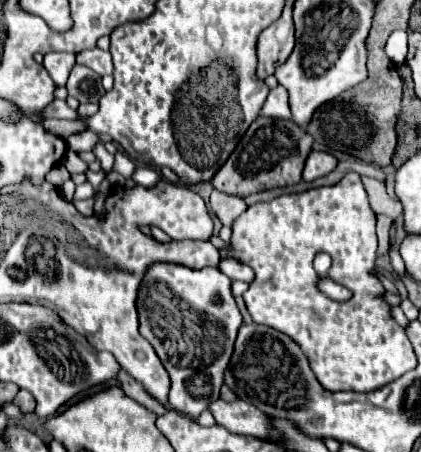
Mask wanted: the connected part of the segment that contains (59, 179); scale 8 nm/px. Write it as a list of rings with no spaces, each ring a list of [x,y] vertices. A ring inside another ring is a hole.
[[[56,164],[48,174],[46,174],[46,182],[50,182],[50,184],[54,184],[54,186],[60,186],[64,180],[68,180],[70,178],[70,174],[68,174],[68,170],[62,166],[62,164]]]

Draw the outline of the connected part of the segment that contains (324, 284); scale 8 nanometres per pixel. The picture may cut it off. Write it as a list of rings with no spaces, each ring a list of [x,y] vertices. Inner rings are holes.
[[[328,278],[320,279],[318,288],[321,292],[326,294],[326,296],[336,301],[346,301],[352,297],[352,292],[350,290]]]

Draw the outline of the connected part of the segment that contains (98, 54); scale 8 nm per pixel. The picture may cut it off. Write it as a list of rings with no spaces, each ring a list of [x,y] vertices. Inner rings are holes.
[[[92,48],[92,50],[82,50],[80,54],[76,54],[76,62],[82,66],[92,68],[94,72],[98,72],[100,76],[112,74],[112,58],[108,52],[100,50],[100,48]]]

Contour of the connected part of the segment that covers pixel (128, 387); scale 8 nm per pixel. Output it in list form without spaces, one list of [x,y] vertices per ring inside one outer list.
[[[122,368],[118,370],[118,382],[120,382],[120,388],[130,396],[130,398],[134,398],[136,402],[140,402],[142,406],[148,406],[148,410],[152,410],[152,412],[156,412],[158,416],[160,414],[164,414],[164,412],[168,412],[168,410],[164,410],[158,402],[154,402],[154,398],[150,398],[146,392],[144,392],[144,388],[132,378],[132,376],[128,376]]]

